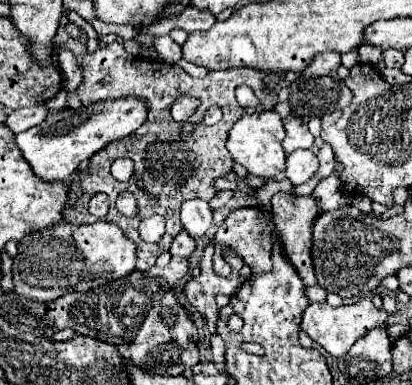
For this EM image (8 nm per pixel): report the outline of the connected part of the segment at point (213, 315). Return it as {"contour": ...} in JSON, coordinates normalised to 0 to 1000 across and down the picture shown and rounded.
{"contour":[[[517,629],[502,636],[502,649],[488,668],[488,712],[478,722],[464,722],[449,738],[449,764],[468,805],[478,805],[498,831],[512,868],[524,868],[527,816],[532,800],[524,787],[527,764],[566,764],[585,743],[580,706],[566,706],[549,722],[532,719],[517,701],[515,668],[519,660]]]}

